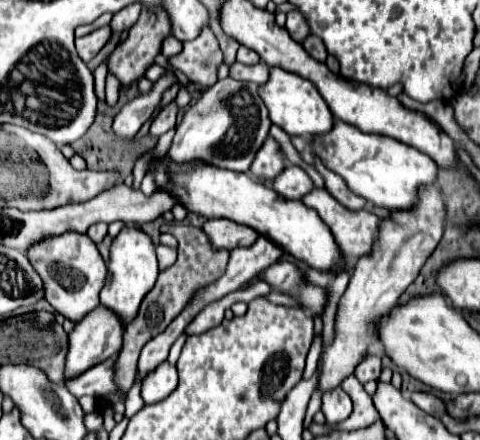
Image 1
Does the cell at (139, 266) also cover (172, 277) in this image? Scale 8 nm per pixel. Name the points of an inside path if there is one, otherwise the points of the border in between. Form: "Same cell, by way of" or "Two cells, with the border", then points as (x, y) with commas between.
Two cells, with the border (125, 326), (128, 326), (137, 315), (141, 302), (153, 289), (160, 272)

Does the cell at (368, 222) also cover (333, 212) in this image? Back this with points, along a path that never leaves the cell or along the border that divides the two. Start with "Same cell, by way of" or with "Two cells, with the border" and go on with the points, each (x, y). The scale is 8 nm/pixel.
Same cell, by way of (351, 219)

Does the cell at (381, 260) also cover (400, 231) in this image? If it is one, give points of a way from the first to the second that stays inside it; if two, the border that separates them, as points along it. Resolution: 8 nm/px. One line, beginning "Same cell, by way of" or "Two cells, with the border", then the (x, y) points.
Same cell, by way of (388, 247)

